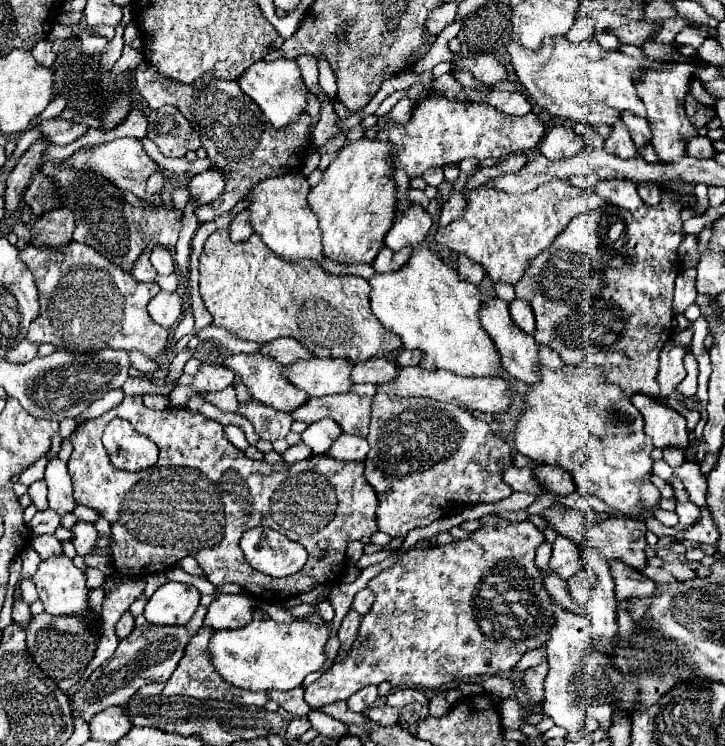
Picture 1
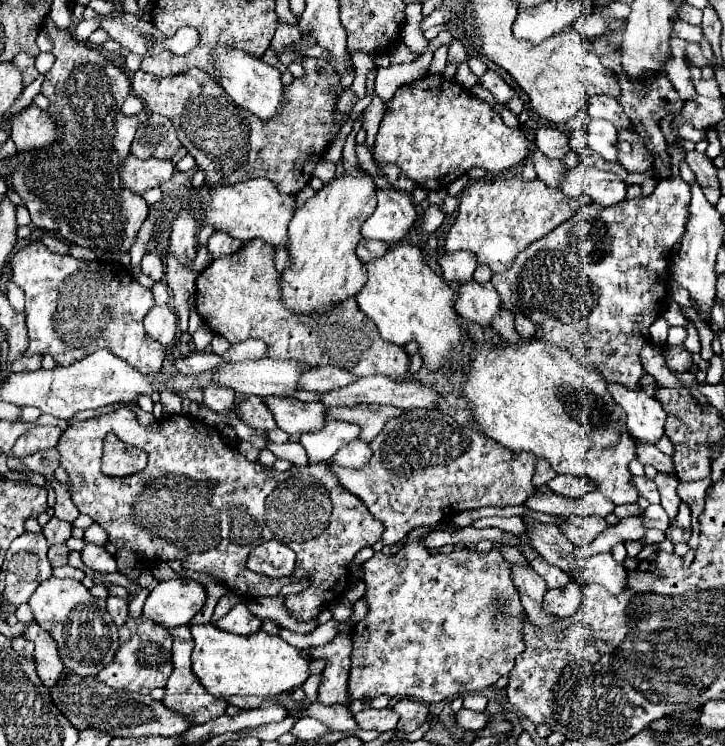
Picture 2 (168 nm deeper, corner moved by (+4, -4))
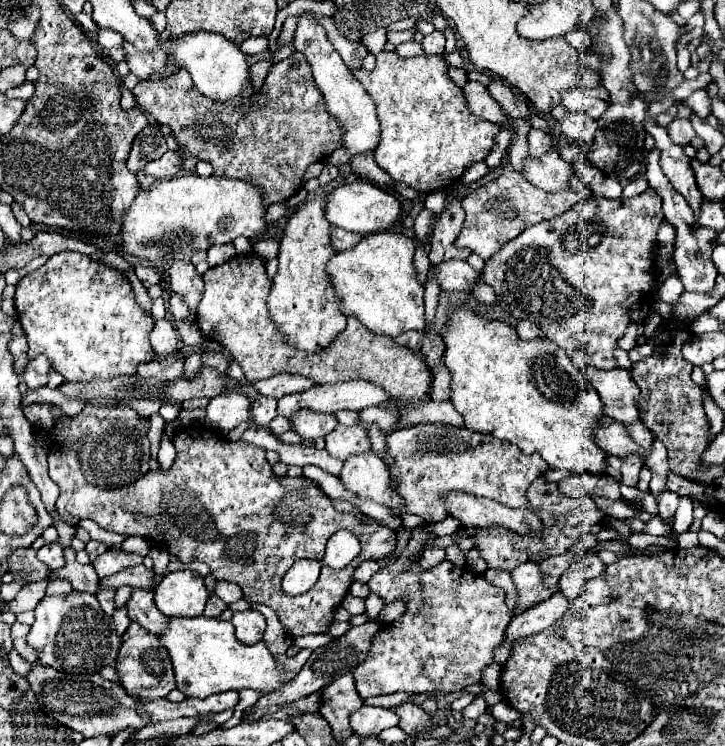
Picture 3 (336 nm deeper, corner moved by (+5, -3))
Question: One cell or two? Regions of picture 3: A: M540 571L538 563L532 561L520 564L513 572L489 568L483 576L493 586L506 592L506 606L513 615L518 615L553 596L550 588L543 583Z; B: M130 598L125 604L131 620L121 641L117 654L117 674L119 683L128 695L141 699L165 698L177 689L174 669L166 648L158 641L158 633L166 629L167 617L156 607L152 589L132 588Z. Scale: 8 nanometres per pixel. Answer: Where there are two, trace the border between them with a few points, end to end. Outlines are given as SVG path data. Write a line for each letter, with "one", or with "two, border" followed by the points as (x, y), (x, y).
A: two, border (510, 572), (509, 575), (515, 587), (515, 606), (513, 611)
B: two, border (131, 622), (139, 623), (156, 635)

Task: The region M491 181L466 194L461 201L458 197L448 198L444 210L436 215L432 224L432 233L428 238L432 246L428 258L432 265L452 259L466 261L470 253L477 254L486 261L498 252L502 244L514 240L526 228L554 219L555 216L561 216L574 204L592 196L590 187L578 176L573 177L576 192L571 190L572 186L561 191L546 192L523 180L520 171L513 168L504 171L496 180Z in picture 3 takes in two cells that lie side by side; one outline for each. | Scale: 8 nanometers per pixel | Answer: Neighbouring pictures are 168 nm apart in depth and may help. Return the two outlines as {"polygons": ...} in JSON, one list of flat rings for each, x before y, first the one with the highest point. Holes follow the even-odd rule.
{"polygons":[[[513,168,504,171,496,180,491,181,462,198,461,206,465,212,465,220,456,241,454,241,456,248,470,249,471,253,477,254,484,261,498,252,502,244,514,240,526,228,554,219,555,216,561,216,574,204,592,196,590,187,584,184,578,176,573,177,573,184,576,183,576,192,571,190,572,186,561,191,546,192,546,190,523,180,520,171]],[[448,198,444,210,437,214,432,224,432,233,429,235,431,264,440,263,445,260,465,260,470,255,470,249,456,248,454,241,465,220,465,212,461,201,456,198]]]}

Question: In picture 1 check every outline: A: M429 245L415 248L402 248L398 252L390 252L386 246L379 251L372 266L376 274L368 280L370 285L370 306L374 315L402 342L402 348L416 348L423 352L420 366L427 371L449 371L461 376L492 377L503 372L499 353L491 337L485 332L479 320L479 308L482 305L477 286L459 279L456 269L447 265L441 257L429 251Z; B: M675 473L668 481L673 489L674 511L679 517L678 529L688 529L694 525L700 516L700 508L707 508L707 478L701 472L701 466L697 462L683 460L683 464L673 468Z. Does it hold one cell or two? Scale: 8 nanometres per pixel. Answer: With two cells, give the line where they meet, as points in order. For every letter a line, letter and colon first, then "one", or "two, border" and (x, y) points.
A: two, border (412, 248), (407, 260), (399, 268), (376, 273)
B: two, border (675, 474), (684, 486), (688, 497), (699, 508)

